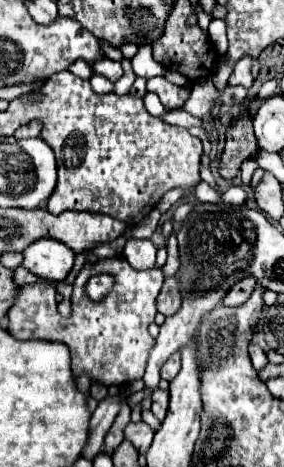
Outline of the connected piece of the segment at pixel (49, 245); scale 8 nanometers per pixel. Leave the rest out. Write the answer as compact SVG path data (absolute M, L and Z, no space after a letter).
M38 240L34 242L34 246L28 246L22 254L22 266L50 282L64 280L70 274L76 258L74 250L54 240Z

